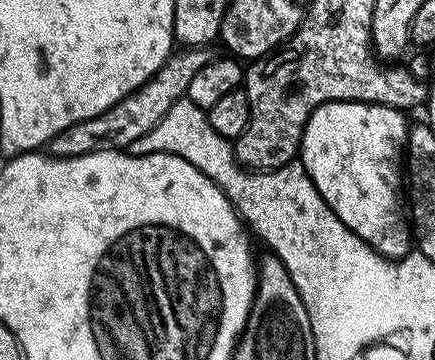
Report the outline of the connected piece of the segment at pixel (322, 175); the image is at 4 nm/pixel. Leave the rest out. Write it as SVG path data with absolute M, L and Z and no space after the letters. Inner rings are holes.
M354 100L327 102L323 106L319 106L311 114L299 149L300 163L305 165L311 182L317 187L319 194L327 202L327 206L331 206L331 210L337 215L339 222L343 222L343 226L347 226L347 230L351 230L359 239L366 240L379 255L387 260L401 260L404 256L408 256L411 251L411 224L406 216L407 204L403 199L403 157L407 152L407 141L411 127L410 121L405 121L405 116L406 113L402 109L388 108L386 104L360 104Z

